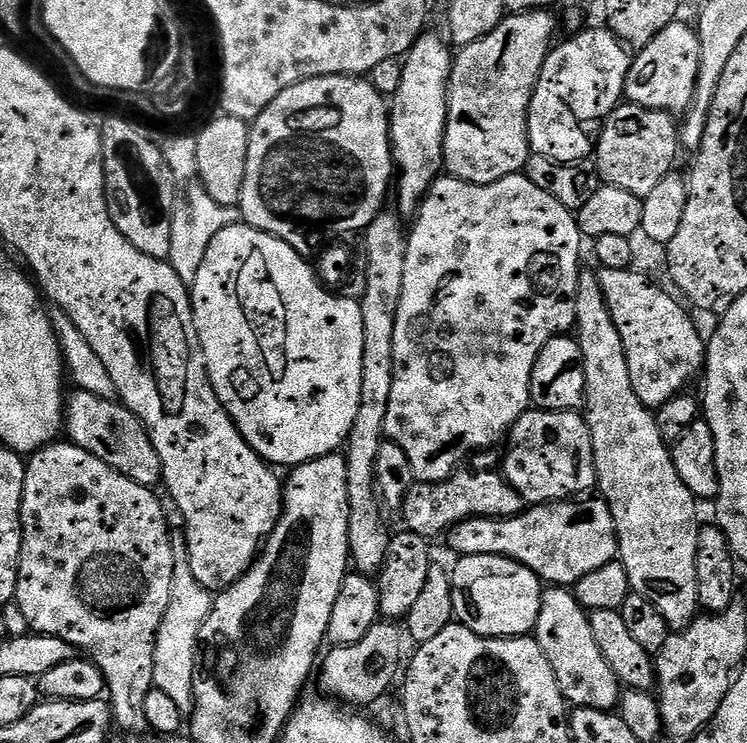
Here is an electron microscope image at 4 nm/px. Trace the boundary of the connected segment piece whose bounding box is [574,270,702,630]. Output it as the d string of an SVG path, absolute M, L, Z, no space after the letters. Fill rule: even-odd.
M581 271L576 291L575 339L580 341L586 370L586 419L594 446L594 466L599 495L614 514L614 526L618 534L620 551L618 559L626 566L632 591L650 598L666 618L669 629L683 630L692 625L700 608L698 594L698 534L701 521L696 521L698 501L686 490L686 482L678 478L674 470L670 446L662 438L656 425L653 409L638 402L634 386L630 386L630 366L626 366L626 350L622 346L622 334L614 326L614 318L602 292L600 277L595 271Z

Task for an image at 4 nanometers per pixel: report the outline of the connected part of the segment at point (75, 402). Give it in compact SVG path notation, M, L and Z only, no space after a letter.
M79 390L73 393L66 400L67 439L82 450L102 458L102 462L118 470L118 474L129 476L134 482L155 489L164 479L162 458L158 458L158 450L154 450L154 442L150 442L150 434L144 423L116 400L103 400Z

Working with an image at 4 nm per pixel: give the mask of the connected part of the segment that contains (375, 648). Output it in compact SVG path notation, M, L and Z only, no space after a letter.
M381 622L372 627L370 634L366 634L366 638L362 638L362 642L354 642L350 646L329 647L327 649L327 652L329 651L328 657L326 657L326 652L322 660L322 667L318 672L318 680L320 676L320 684L325 688L323 691L329 697L335 698L337 701L343 702L348 706L356 706L352 704L372 704L375 700L382 699L387 694L388 687L395 682L396 675L399 672L401 675L402 672L402 660L400 664L400 636L402 640L402 632L401 629L399 632L396 628L399 627L395 623Z

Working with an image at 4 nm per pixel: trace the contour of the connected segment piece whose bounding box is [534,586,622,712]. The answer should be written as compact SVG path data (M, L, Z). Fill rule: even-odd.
M564 586L545 587L534 638L538 646L542 646L542 654L546 654L554 670L554 678L558 678L565 701L573 709L597 708L610 712L619 705L621 682L614 670L610 670L610 662L602 658L598 642L594 642L589 613L578 602L575 591Z

